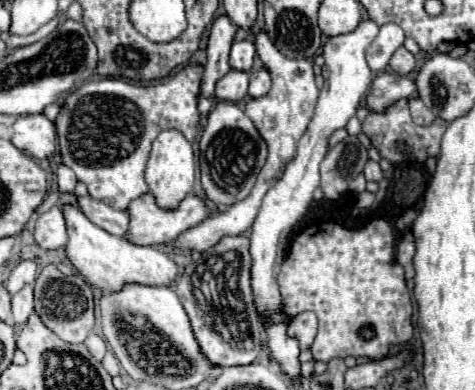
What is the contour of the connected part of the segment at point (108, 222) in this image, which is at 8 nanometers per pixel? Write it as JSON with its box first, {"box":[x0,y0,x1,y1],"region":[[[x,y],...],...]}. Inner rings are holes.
{"box":[77,196,129,236],"region":[[[85,196],[85,198],[77,198],[79,200],[79,208],[83,210],[83,214],[93,222],[97,224],[99,228],[107,230],[109,234],[115,234],[115,236],[125,236],[127,230],[129,230],[129,214],[127,212],[121,212],[121,210],[115,210],[99,200],[93,200],[91,196]]]}

